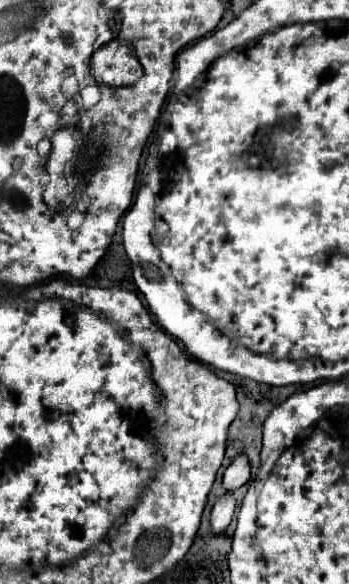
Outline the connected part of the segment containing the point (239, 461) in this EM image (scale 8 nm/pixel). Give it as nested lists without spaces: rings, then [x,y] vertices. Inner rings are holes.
[[[238,456],[224,472],[224,480],[222,486],[226,488],[226,492],[234,492],[240,486],[244,486],[250,480],[250,462],[246,456]]]

